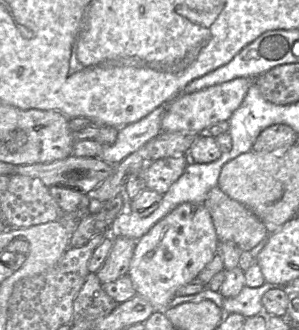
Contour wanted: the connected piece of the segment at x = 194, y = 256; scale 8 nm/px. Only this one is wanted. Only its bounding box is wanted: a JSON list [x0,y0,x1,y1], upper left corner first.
[128,203,218,314]

